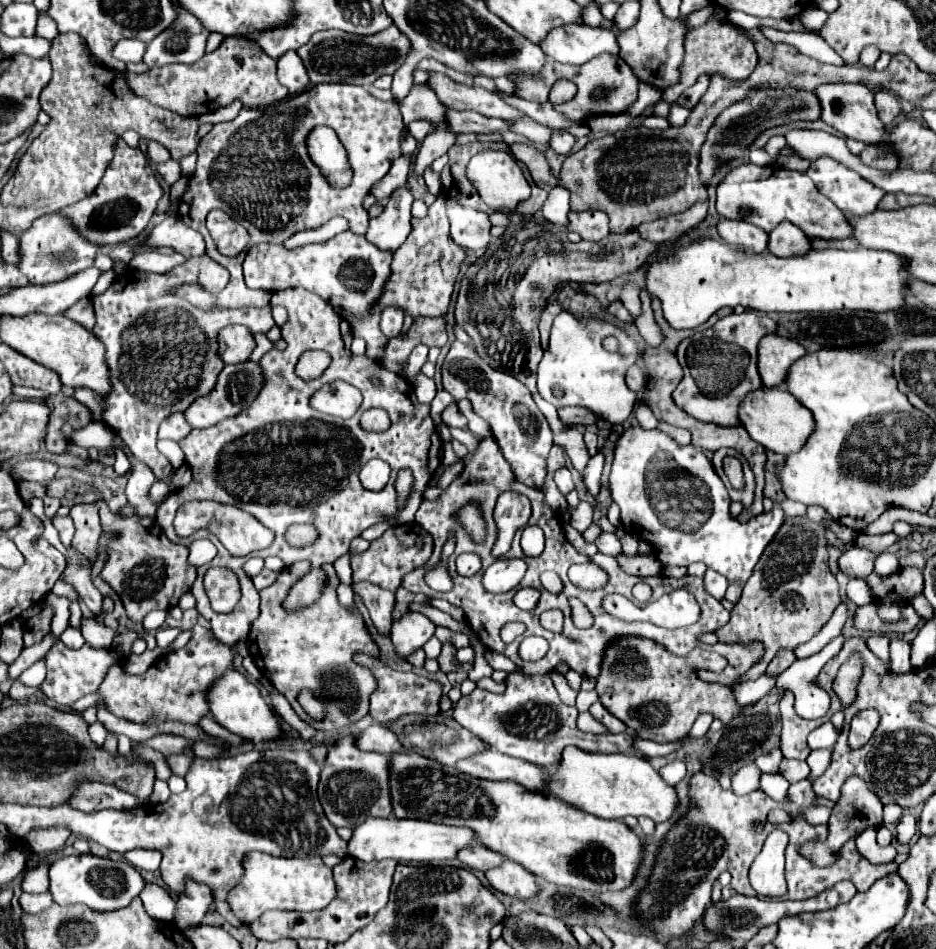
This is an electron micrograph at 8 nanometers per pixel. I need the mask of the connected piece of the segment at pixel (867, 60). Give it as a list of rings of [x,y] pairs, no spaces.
[[[868,45],[868,47],[864,47],[862,53],[860,53],[860,65],[864,65],[864,67],[872,67],[872,65],[876,63],[878,55],[880,55],[880,49],[878,49],[876,45]]]

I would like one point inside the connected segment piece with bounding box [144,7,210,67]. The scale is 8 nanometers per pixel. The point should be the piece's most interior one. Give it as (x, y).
(184, 41)

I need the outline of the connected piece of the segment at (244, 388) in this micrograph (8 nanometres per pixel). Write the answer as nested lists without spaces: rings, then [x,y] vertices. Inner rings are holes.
[[[238,363],[238,365],[226,365],[220,375],[218,375],[218,383],[212,387],[212,391],[204,397],[198,397],[186,411],[184,417],[186,421],[194,427],[194,429],[204,429],[210,427],[226,417],[234,417],[240,411],[244,411],[258,395],[258,391],[262,389],[262,375],[260,375],[260,367],[258,363]]]

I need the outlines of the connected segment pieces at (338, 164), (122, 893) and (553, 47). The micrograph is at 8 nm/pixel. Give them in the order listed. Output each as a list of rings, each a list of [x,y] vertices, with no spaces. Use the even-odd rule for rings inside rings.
[[[314,127],[314,131],[310,131],[306,137],[306,147],[310,151],[310,159],[314,159],[314,163],[334,187],[346,187],[350,183],[350,165],[346,161],[346,151],[334,135],[334,129]]]
[[[94,855],[58,857],[50,865],[50,895],[58,905],[84,903],[96,911],[112,911],[130,905],[134,897],[144,889],[144,879],[128,861],[110,861]]]
[[[574,23],[570,27],[556,27],[550,31],[540,47],[546,51],[546,57],[570,65],[584,65],[600,53],[618,55],[616,33],[612,29]]]

